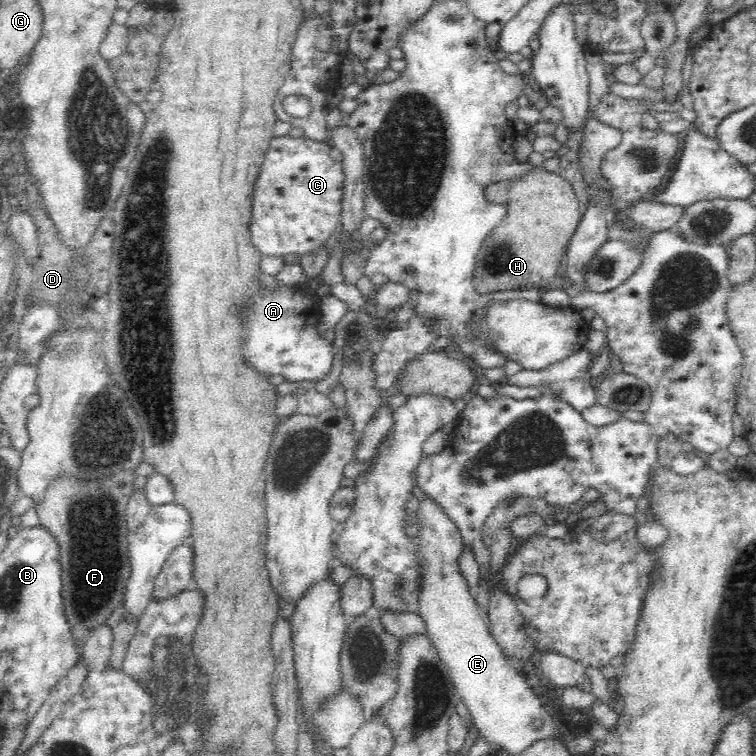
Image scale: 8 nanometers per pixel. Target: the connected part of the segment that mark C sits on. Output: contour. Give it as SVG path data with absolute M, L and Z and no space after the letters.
M275 136L266 151L266 158L254 181L251 196L251 219L249 233L253 246L261 255L283 257L290 253L305 257L312 249L326 245L333 232L342 223L342 183L345 179L341 162L330 157L332 145L329 142L318 142L314 139Z

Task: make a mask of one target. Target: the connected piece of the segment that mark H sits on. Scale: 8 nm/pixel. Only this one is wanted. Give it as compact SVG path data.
M544 166L531 167L519 177L510 177L485 188L486 199L491 203L506 203L508 212L500 224L488 233L475 260L473 286L478 295L491 296L492 293L506 290L545 290L553 286L562 276L565 250L574 236L582 212L578 209L578 198L574 186L570 185L557 172L548 172Z

